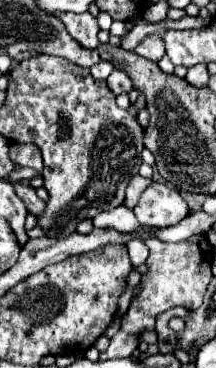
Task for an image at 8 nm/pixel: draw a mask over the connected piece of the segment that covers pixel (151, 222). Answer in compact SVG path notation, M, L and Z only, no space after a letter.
M152 182L142 192L132 212L142 224L160 228L160 226L178 224L182 218L190 214L190 208L176 190L170 190L166 184Z

